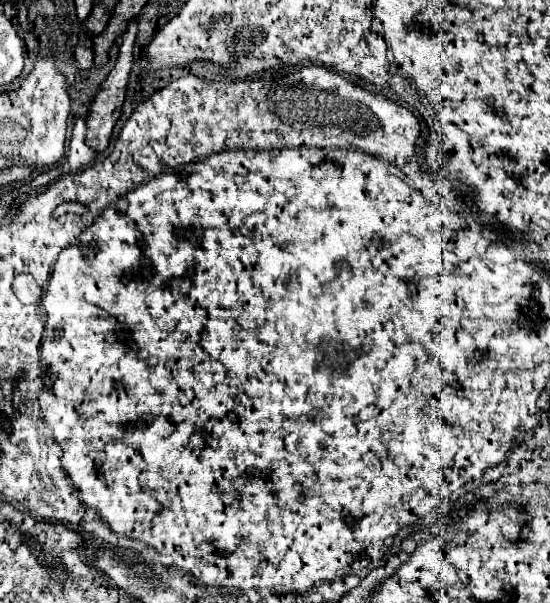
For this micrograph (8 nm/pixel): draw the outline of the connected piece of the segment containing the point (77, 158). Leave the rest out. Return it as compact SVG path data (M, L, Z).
M80 116L74 124L74 132L72 132L72 140L66 156L66 164L74 170L80 170L80 166L90 164L98 156L98 152L86 144L86 132L88 132L86 116Z

